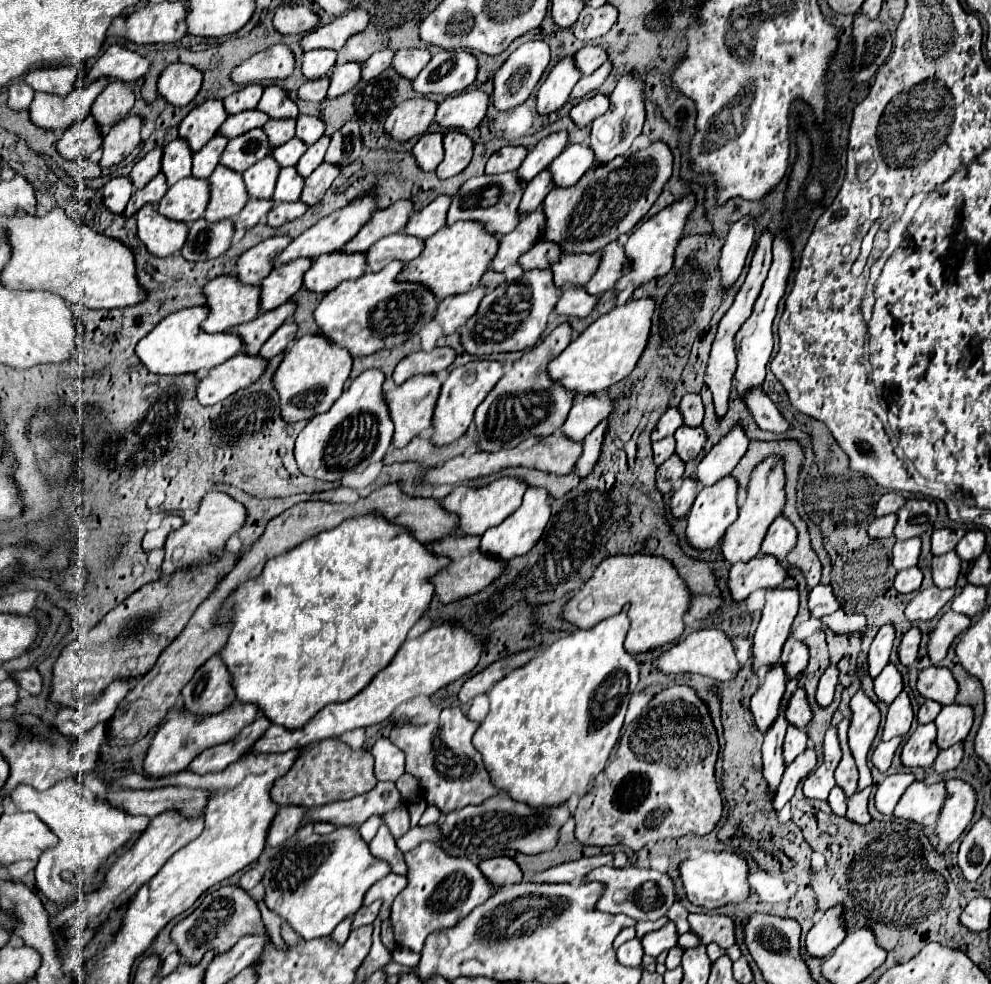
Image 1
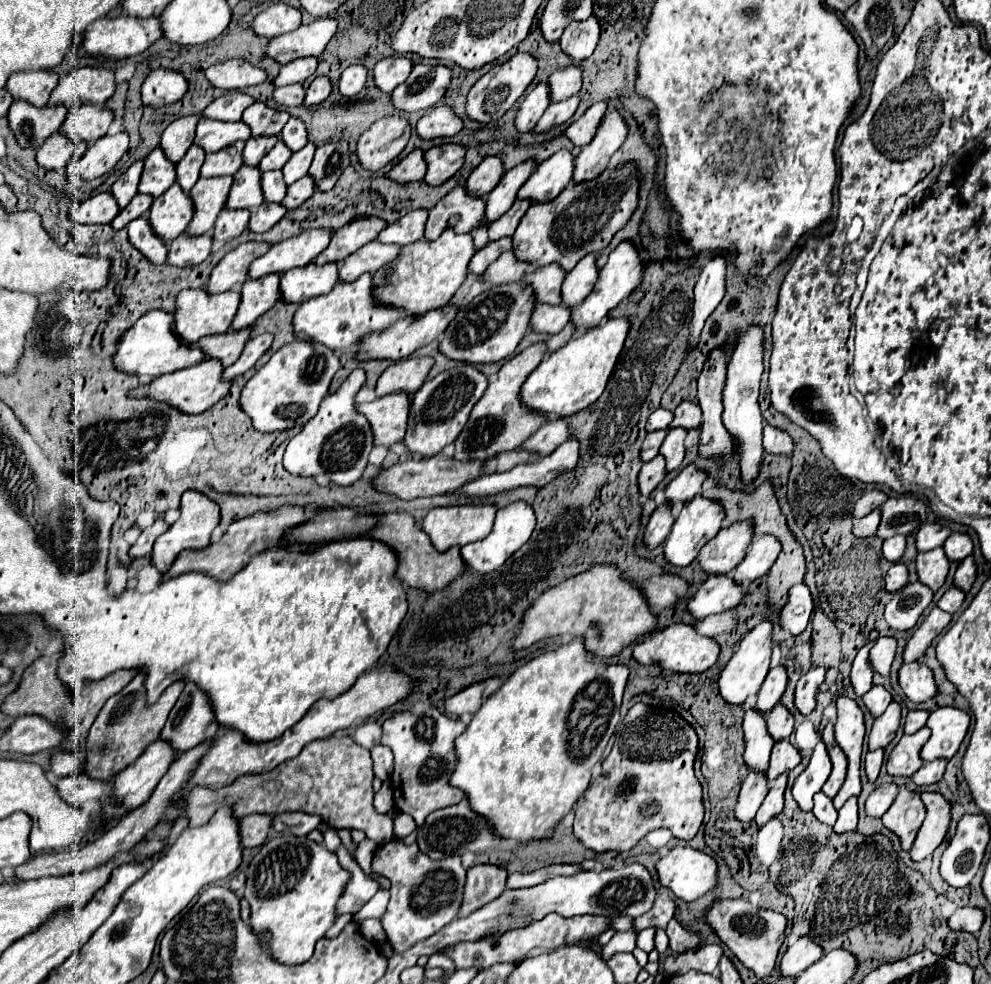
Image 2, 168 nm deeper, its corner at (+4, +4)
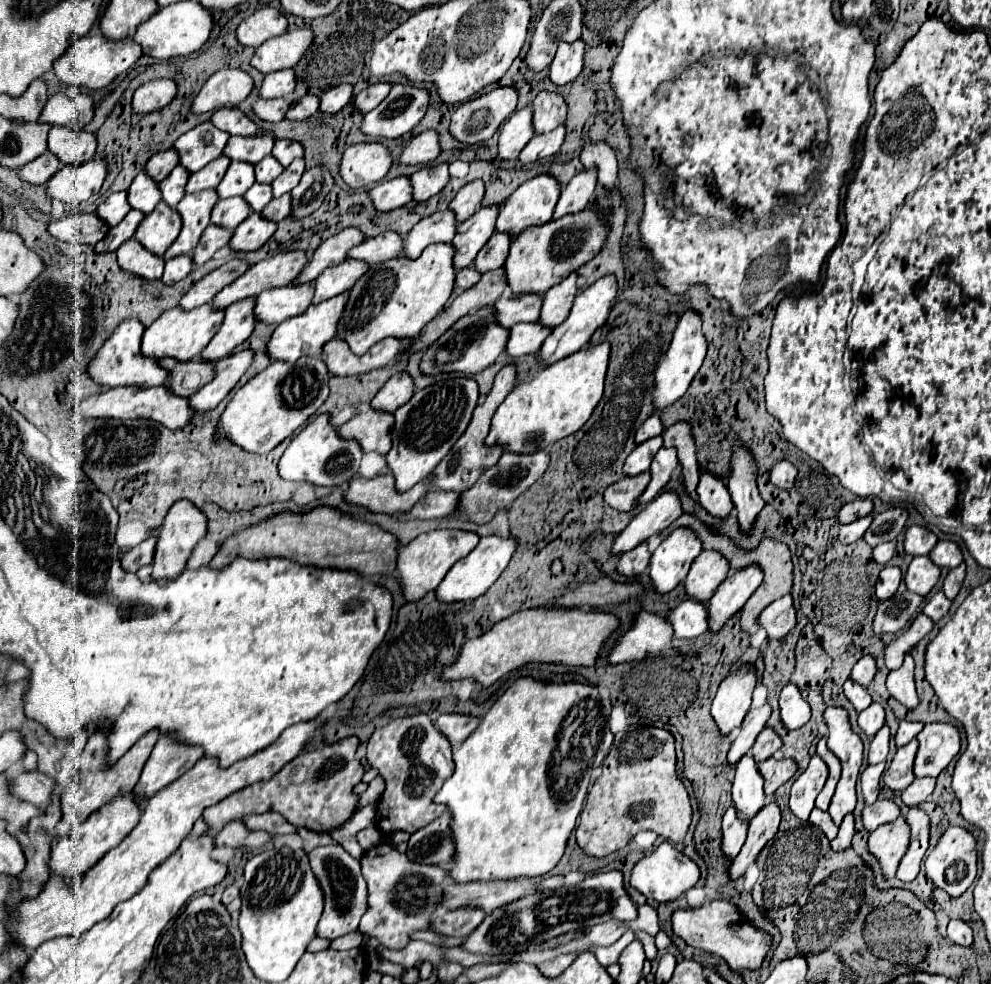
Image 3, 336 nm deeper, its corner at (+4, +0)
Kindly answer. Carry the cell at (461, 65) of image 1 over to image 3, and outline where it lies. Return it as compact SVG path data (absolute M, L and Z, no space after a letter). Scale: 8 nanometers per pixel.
M397 84L377 108L363 116L361 132L373 140L395 140L419 124L427 102L429 96L425 90L413 84Z

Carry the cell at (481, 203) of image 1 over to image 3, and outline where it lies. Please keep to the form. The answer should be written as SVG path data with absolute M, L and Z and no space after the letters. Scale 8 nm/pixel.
M451 210L445 212L435 212L431 216L427 216L425 220L419 220L413 230L403 238L403 248L399 252L399 258L419 258L421 252L429 246L429 244L437 244L437 242L451 242L453 234L455 234L457 226L455 226L455 218Z

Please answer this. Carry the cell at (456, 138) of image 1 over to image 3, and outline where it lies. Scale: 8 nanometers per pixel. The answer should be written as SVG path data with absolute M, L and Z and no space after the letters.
M447 164L421 168L419 172L415 172L411 176L411 188L413 188L411 190L411 198L413 198L413 202L425 202L425 200L429 200L437 192L441 192L447 182L449 182Z

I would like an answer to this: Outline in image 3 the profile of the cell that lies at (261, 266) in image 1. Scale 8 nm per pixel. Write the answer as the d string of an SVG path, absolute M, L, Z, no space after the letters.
M233 258L227 264L223 264L221 268L213 270L211 274L207 274L205 278L201 278L197 284L193 284L193 288L181 298L181 308L183 310L193 310L201 304L207 304L213 300L213 296L217 292L221 292L221 288L225 288L227 284L231 284L233 280L237 280L245 270L249 268L247 262Z

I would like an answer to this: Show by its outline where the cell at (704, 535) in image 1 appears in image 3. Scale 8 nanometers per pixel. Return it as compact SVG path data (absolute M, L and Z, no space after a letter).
M677 528L665 538L649 560L649 578L657 594L671 592L689 572L689 564L699 556L701 542L689 528Z

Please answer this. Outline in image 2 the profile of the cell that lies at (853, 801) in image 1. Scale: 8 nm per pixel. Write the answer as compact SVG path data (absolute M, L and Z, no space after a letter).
M853 796L851 800L845 802L845 806L839 810L839 818L833 826L833 830L837 834L843 834L843 832L851 832L857 828L857 798Z

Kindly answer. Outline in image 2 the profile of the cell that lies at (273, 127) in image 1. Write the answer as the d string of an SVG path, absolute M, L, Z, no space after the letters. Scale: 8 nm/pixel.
M257 136L257 138L249 138L243 150L243 160L245 164L259 164L261 158L273 148L273 144L279 142L279 136Z

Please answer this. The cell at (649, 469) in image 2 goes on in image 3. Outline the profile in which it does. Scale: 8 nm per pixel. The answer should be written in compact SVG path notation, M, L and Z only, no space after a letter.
M649 472L633 478L621 478L619 482L605 488L603 500L605 504L609 504L619 512L629 512L635 506L641 492L647 488L647 484L649 484Z

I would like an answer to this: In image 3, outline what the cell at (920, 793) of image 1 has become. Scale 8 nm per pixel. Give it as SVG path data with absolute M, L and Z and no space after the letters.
M899 816L895 822L879 826L875 832L869 834L867 850L879 860L881 874L885 880L891 880L897 872L901 856L907 852L909 846L909 826Z

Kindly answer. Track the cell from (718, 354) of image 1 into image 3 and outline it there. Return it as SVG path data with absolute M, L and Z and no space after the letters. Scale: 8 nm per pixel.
M709 472L701 474L701 482L699 482L699 488L697 488L697 494L699 494L701 506L711 516L715 516L719 520L725 520L731 514L733 502L731 502L731 496L729 496L727 486L723 484L723 480L711 476Z

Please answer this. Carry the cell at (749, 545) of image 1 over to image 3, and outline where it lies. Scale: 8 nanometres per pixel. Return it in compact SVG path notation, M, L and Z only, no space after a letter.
M701 552L683 582L687 596L705 604L715 588L727 578L727 572L729 562L719 552Z

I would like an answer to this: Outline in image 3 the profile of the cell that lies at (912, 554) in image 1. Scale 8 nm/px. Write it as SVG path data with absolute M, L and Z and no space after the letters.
M885 542L885 544L875 546L875 548L873 548L873 560L875 560L877 564L885 566L885 564L891 560L891 556L895 554L895 546L897 546L897 542Z

